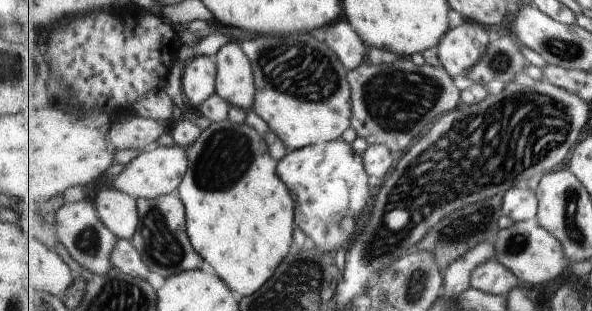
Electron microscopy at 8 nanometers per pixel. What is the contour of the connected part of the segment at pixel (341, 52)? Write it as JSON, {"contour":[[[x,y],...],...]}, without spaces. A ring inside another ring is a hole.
{"contour":[[[338,21],[328,27],[326,43],[336,51],[336,55],[348,70],[356,69],[367,61],[370,48],[358,37],[358,33],[354,31],[354,27],[350,27],[348,21]]]}

